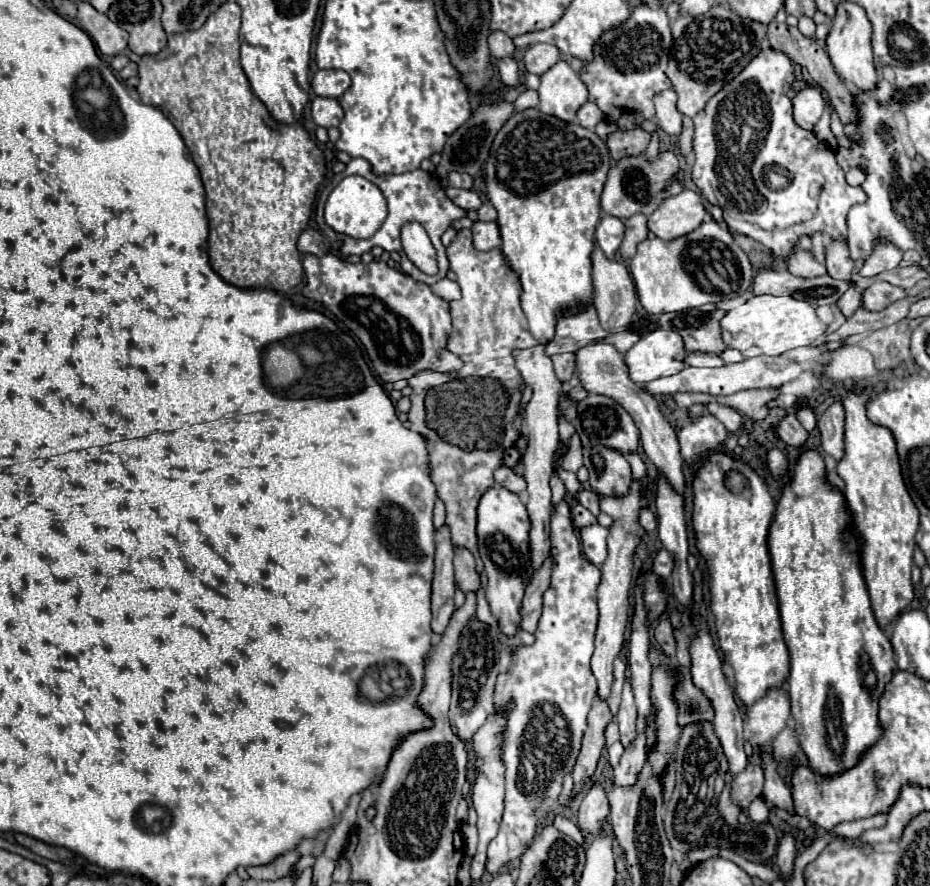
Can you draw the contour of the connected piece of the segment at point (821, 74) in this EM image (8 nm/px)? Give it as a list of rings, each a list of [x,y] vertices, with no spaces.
[[[771,21],[771,23],[769,23],[767,39],[769,39],[771,49],[785,53],[793,63],[801,65],[801,67],[809,73],[809,79],[813,79],[817,85],[821,85],[821,87],[829,93],[831,103],[833,103],[833,107],[837,109],[837,113],[839,113],[839,117],[841,117],[843,123],[849,123],[849,121],[857,123],[857,109],[855,109],[855,105],[853,105],[851,87],[849,87],[847,83],[843,83],[841,77],[839,77],[839,75],[835,73],[835,69],[831,67],[831,59],[829,59],[827,51],[825,51],[825,47],[823,47],[823,43],[819,43],[815,37],[805,37],[805,35],[801,35],[797,27],[791,27],[791,25],[787,25],[787,23],[777,23],[777,21]]]

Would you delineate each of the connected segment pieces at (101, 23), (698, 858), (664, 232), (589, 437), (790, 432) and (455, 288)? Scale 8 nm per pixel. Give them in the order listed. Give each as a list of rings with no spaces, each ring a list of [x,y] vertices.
[[[79,3],[77,21],[79,27],[95,41],[103,55],[117,55],[127,49],[129,33],[113,23],[105,13],[99,13],[93,5]]]
[[[709,845],[709,847],[703,847],[703,849],[689,851],[685,857],[687,857],[687,861],[691,861],[691,863],[701,863],[701,861],[705,861],[705,859],[709,859],[709,857],[715,857],[717,853],[719,853],[719,847]]]
[[[683,189],[679,195],[667,197],[653,215],[649,215],[649,231],[659,239],[675,239],[697,229],[705,219],[705,207],[699,193]]]
[[[587,395],[577,403],[577,419],[573,421],[573,427],[577,431],[577,437],[581,441],[581,447],[595,447],[605,445],[613,451],[619,451],[621,455],[635,453],[639,447],[639,431],[631,419],[631,415],[611,397],[605,395]]]
[[[787,413],[779,423],[777,423],[777,435],[793,447],[801,447],[807,441],[807,431],[803,429],[803,425],[797,421],[797,417],[793,413]]]
[[[447,277],[441,279],[441,281],[437,281],[437,283],[431,287],[431,291],[433,291],[437,297],[445,299],[445,301],[453,301],[453,299],[461,297],[461,289],[459,289],[459,285],[457,285],[455,281],[447,279]]]

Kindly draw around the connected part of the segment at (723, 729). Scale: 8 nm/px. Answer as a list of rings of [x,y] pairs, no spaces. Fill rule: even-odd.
[[[699,623],[697,625],[699,629],[699,637],[691,643],[691,675],[693,675],[693,683],[713,701],[713,707],[715,707],[715,733],[723,745],[723,751],[725,751],[725,757],[729,761],[729,769],[733,775],[741,773],[747,765],[747,755],[745,755],[745,749],[743,749],[743,719],[739,715],[739,709],[737,709],[737,703],[733,699],[733,689],[729,687],[723,671],[721,671],[721,661],[719,661],[719,655],[715,651],[715,645],[713,645],[713,639],[707,631],[707,625],[705,623]]]

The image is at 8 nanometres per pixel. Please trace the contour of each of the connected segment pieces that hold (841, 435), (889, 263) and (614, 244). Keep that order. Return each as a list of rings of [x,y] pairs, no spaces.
[[[833,403],[825,409],[817,423],[821,431],[821,447],[835,461],[841,461],[845,455],[845,409],[841,403]]]
[[[879,241],[873,249],[873,253],[869,255],[869,259],[865,259],[865,265],[861,267],[859,275],[863,277],[873,277],[881,271],[887,269],[895,269],[901,263],[901,249],[897,249],[893,243],[887,241]]]
[[[609,215],[601,217],[597,231],[595,231],[595,239],[597,239],[597,243],[603,249],[607,259],[613,259],[615,251],[619,249],[621,241],[623,241],[623,231],[625,231],[625,227],[623,227],[621,219],[609,217]]]

